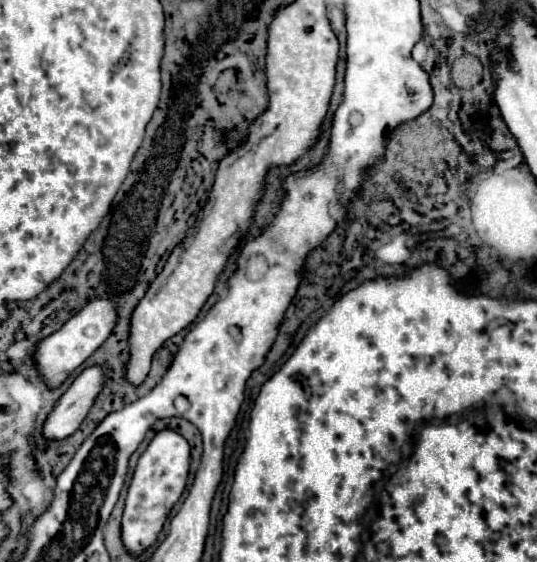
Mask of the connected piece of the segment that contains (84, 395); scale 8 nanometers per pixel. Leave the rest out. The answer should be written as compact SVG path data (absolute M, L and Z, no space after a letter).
M100 366L86 368L62 394L54 410L48 414L42 428L42 438L46 438L46 442L56 442L74 434L82 420L86 418L88 410L92 408L94 398L98 396L100 390L102 390L102 368Z

